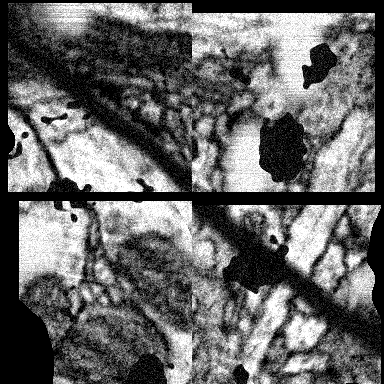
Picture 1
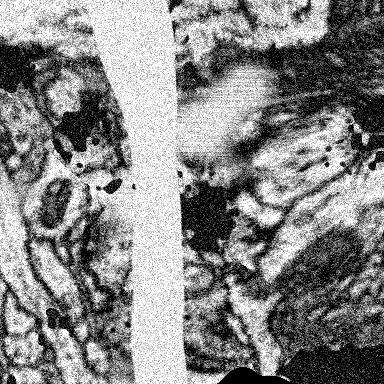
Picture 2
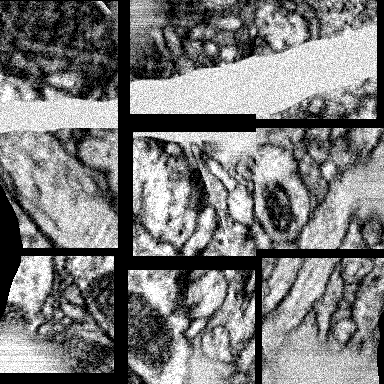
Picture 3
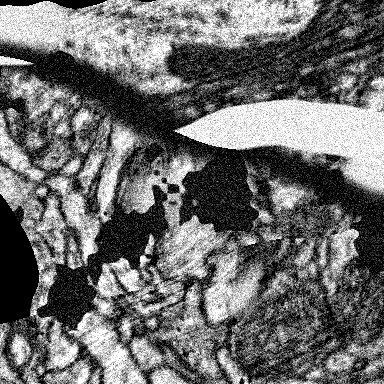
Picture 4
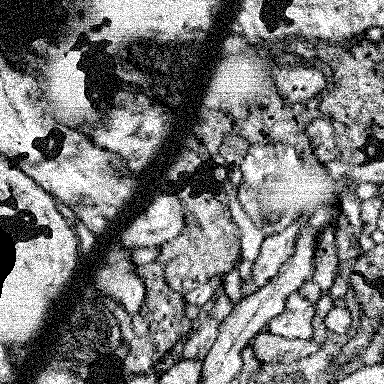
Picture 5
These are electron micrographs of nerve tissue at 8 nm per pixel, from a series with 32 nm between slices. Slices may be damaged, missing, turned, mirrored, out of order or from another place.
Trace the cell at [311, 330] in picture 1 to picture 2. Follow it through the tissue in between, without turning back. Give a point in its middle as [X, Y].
[26, 351]

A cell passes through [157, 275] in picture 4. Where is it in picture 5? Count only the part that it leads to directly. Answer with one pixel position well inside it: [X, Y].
[232, 286]

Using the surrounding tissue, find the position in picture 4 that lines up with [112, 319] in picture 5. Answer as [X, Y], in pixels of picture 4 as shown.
[233, 329]

